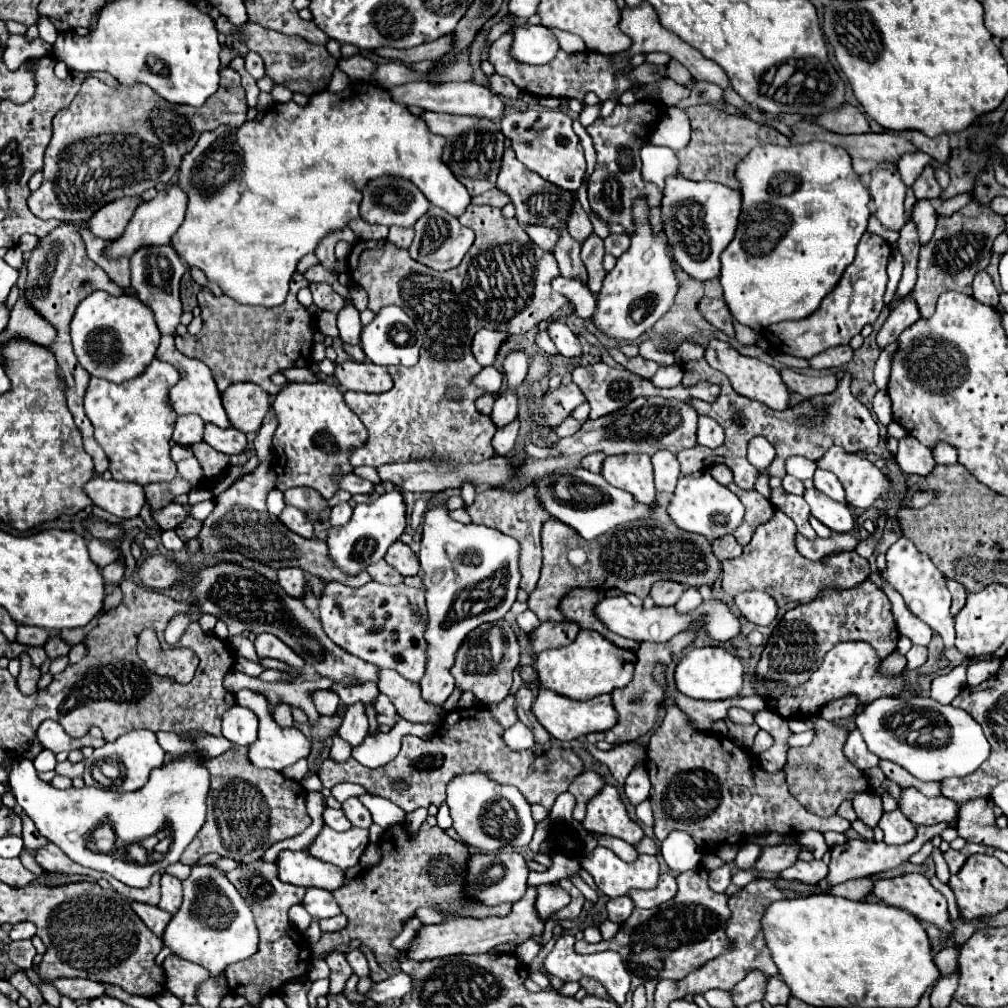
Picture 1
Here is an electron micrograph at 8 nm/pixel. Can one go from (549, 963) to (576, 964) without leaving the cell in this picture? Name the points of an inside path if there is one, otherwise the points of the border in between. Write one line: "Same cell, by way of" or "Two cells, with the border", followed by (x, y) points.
Same cell, by way of (564, 962)

